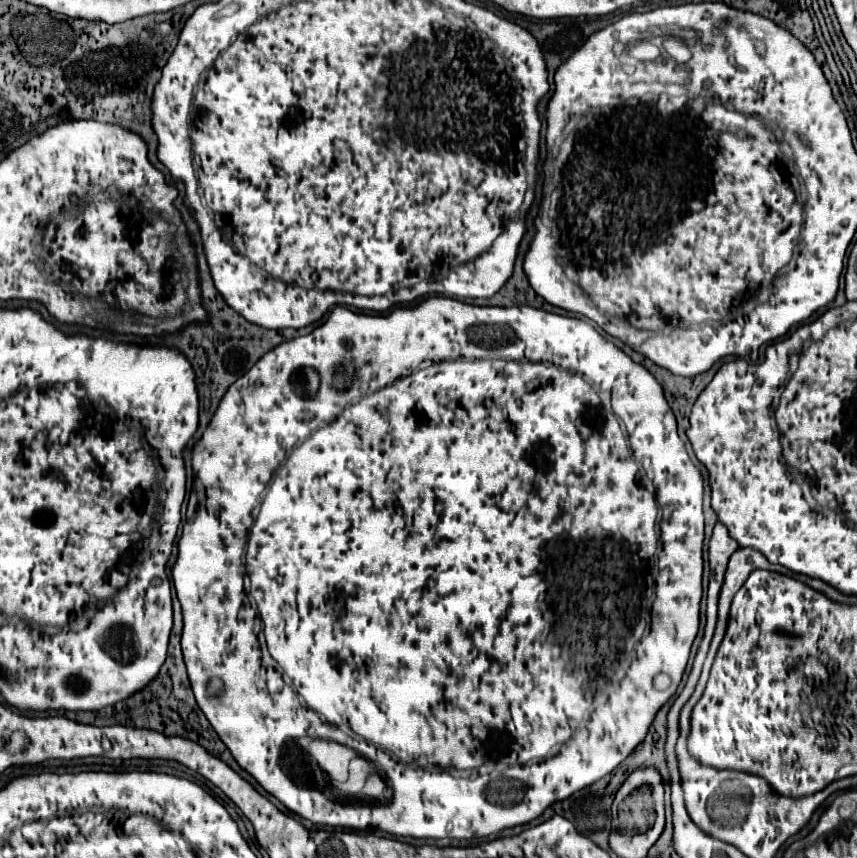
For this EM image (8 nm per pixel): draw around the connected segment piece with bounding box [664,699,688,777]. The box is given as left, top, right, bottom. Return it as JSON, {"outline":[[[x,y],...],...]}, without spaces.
{"outline":[[[676,699],[674,705],[670,707],[668,711],[668,727],[666,727],[666,761],[668,761],[668,771],[670,771],[670,777],[672,773],[676,773],[676,755],[674,755],[674,745],[676,745],[676,739],[678,739],[678,715],[680,715],[680,709],[682,705],[686,703],[688,699]]]}

